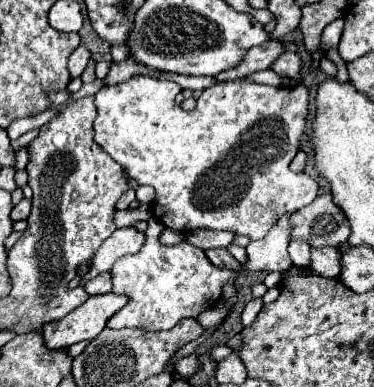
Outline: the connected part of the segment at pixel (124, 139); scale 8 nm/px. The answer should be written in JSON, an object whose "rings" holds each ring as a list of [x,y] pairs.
{"rings":[[[133,75],[117,85],[103,85],[95,95],[95,141],[129,171],[129,177],[157,191],[153,215],[161,219],[165,227],[181,233],[193,229],[221,229],[255,241],[263,239],[281,215],[297,211],[317,197],[317,181],[304,172],[293,173],[289,169],[305,131],[309,105],[307,87],[289,89],[245,83],[241,79],[225,81],[205,89],[191,113],[175,103],[180,91],[175,81]]]}

